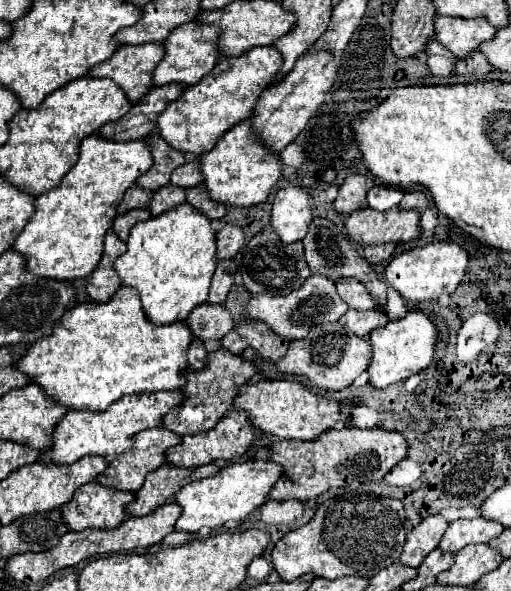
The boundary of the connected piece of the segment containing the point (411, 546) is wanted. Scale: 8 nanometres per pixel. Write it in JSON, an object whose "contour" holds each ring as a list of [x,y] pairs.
{"contour":[[[435,514],[435,516],[425,518],[419,526],[415,526],[407,534],[407,542],[401,552],[401,562],[405,566],[417,568],[423,562],[423,558],[437,548],[443,532],[447,530],[447,524],[449,524],[447,520]]]}

